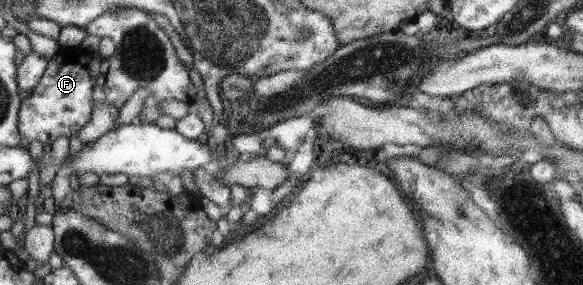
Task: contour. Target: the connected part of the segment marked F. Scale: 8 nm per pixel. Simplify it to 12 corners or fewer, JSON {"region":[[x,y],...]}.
{"region":[[79,46],[57,53],[18,128],[28,143],[70,137],[90,120],[101,67]]}

